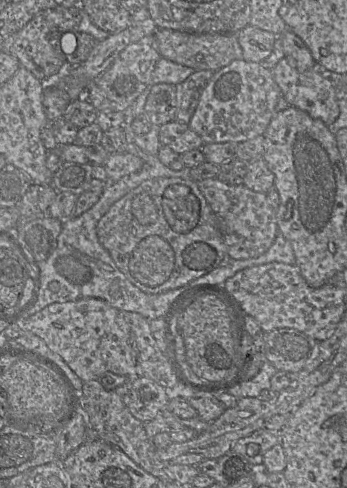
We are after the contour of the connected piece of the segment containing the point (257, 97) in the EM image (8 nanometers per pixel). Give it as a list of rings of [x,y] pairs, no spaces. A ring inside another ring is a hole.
[[[237,59],[214,72],[188,125],[204,144],[240,143],[263,135],[282,105],[283,95],[275,82],[272,69],[258,62]]]

